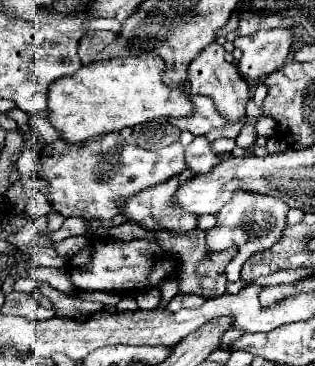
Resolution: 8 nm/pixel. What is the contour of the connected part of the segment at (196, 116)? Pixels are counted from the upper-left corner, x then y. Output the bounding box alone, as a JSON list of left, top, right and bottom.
[168,95,224,135]

